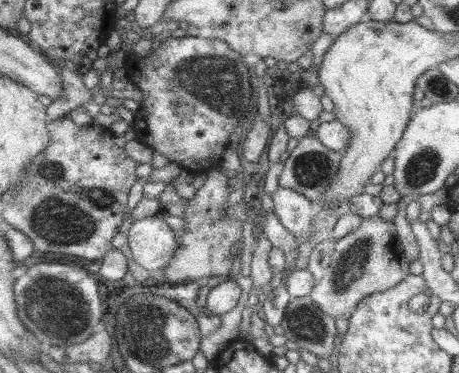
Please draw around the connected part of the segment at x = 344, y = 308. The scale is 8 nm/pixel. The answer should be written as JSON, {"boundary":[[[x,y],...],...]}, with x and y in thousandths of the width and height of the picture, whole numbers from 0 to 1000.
{"boundary":[[[826,576],[791,587],[786,603],[771,622],[758,625],[739,641],[725,641],[725,670],[691,670],[682,662],[675,676],[671,729],[684,748],[684,767],[671,796],[686,812],[686,820],[702,831],[712,847],[754,850],[760,858],[782,807],[817,783],[834,783],[847,772],[865,769],[874,751],[880,751],[893,732],[895,697],[878,678],[878,654],[865,638],[865,619],[856,592],[843,592]]]}

